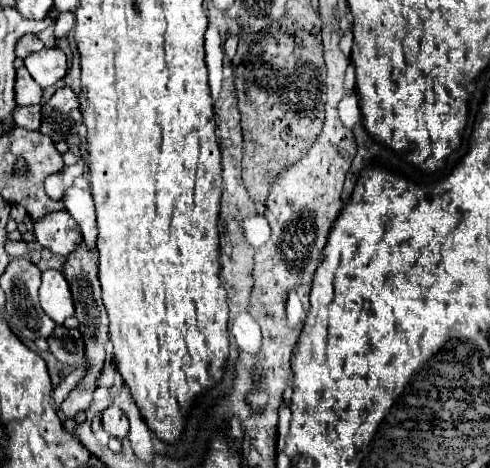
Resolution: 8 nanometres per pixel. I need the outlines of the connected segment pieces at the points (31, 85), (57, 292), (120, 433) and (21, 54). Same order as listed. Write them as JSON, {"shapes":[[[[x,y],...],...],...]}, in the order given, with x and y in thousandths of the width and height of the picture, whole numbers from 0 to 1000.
{"shapes":[[[[37,145],[33,154],[33,205],[41,226],[69,226],[86,214],[86,188],[69,175],[53,145]]],[[[94,577],[86,585],[82,654],[114,692],[127,692],[135,679],[151,675],[147,624],[122,577]]],[[[220,868],[208,880],[208,910],[224,932],[241,940],[253,940],[261,927],[261,893],[241,868]]],[[[49,77],[45,85],[37,85],[37,103],[33,103],[33,120],[41,128],[53,124],[53,115],[65,115],[73,107],[86,107],[90,94],[78,85],[78,77]]]]}

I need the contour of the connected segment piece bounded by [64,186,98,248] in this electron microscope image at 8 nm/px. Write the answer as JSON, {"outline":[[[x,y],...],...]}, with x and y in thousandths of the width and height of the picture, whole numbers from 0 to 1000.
{"outline":[[[143,397],[131,410],[131,436],[143,453],[143,462],[159,474],[159,483],[167,487],[171,500],[171,521],[180,530],[196,530],[200,521],[200,491],[196,491],[196,470],[192,470],[192,436],[188,436],[188,419],[184,406],[159,406],[151,397]]]}

